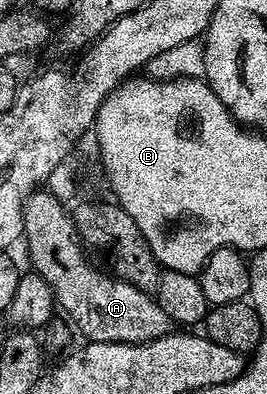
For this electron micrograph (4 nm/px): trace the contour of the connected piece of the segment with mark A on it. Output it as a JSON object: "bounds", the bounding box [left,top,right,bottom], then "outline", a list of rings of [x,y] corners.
{"bounds":[23,188,172,344],"outline":[[[46,188],[32,192],[23,206],[23,238],[31,257],[30,269],[49,284],[58,309],[75,321],[87,342],[137,344],[172,333],[171,318],[165,316],[152,295],[141,292],[141,288],[133,284],[116,280],[106,269],[98,270],[83,255],[84,243],[75,229],[74,217],[67,209]]]}

